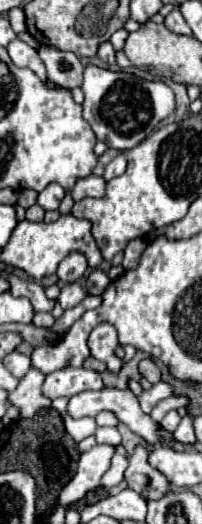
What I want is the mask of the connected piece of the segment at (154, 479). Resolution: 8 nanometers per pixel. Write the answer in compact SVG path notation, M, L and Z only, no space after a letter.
M135 447L135 453L131 455L129 467L125 471L125 481L133 491L141 493L145 499L159 499L167 493L169 481L163 473L159 473L147 463L147 457L149 451L145 447Z

